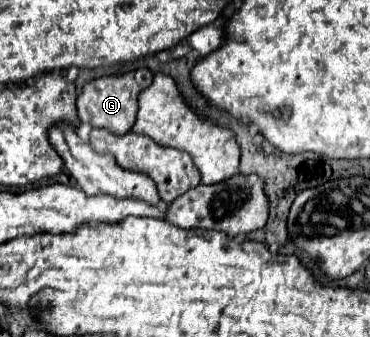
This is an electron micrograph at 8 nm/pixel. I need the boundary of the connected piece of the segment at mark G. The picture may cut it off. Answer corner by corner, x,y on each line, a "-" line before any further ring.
141,67
125,75
109,75
109,77
87,81
77,97
79,119
93,127
105,127
117,135
129,133
137,117
137,97
145,87
151,85
151,81
153,81
153,73
147,67

